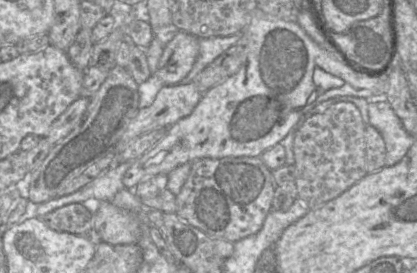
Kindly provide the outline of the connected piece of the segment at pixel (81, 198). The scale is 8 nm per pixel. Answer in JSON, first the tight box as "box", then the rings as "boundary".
{"box":[36,161,134,218],"boundary":[[[114,161],[112,166],[106,172],[78,191],[41,204],[36,204],[38,218],[72,203],[83,204],[91,199],[96,199],[98,201],[112,201],[114,196],[124,189],[122,179],[133,162],[134,161],[118,163],[117,161]]]}

